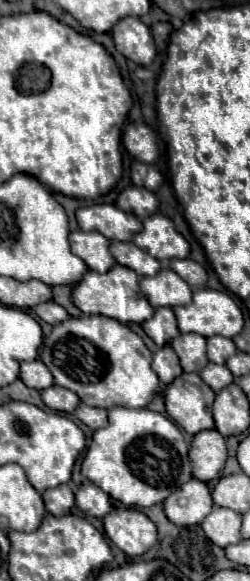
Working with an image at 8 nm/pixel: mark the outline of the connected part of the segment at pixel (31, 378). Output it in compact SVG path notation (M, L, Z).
M36 358L34 362L22 362L22 370L20 370L20 380L36 390L44 390L48 386L54 384L54 378L50 374L50 370L46 368L46 364Z

